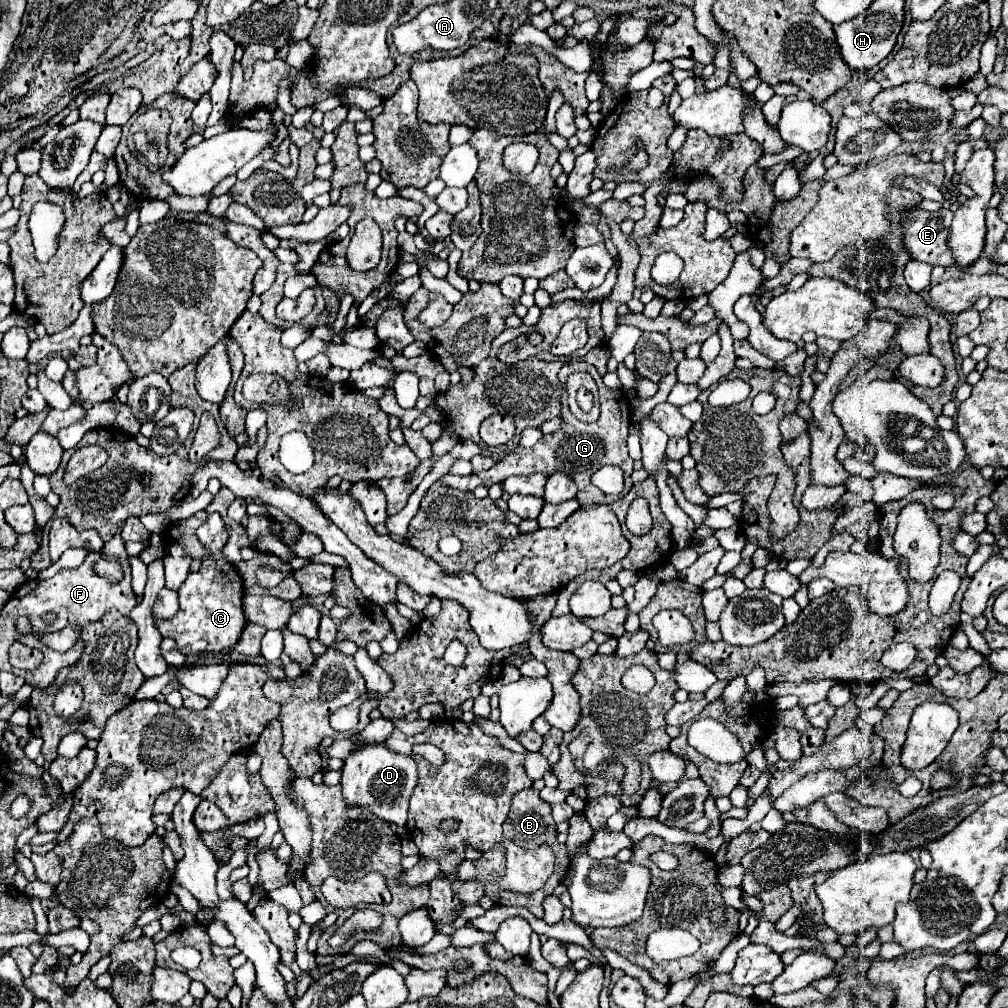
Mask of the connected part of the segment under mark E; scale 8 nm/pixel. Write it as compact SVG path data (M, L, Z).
M912 208L904 212L904 220L904 244L914 260L942 268L954 264L954 254L948 246L950 210L940 208L938 212L922 212Z

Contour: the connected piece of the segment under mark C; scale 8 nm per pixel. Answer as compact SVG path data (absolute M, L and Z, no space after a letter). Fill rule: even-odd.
M210 514L206 522L198 528L200 542L210 548L210 552L202 560L202 568L198 572L190 572L188 580L180 588L180 610L168 622L156 622L162 636L172 638L178 644L182 654L208 654L208 652L222 652L236 644L240 632L244 630L246 618L242 612L242 578L232 564L224 560L220 548L226 544L228 534L224 522L218 514Z

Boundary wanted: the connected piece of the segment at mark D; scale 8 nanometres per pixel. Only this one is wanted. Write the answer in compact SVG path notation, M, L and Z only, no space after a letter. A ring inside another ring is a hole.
M370 744L344 760L340 784L342 784L342 796L348 806L360 806L386 822L404 826L408 800L412 796L416 780L418 780L418 770L412 758L390 752L386 744Z

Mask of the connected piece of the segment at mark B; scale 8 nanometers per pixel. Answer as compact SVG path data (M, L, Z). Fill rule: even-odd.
M524 788L524 790L520 790L520 792L514 796L510 814L508 814L506 822L504 822L504 836L510 838L516 846L520 846L520 848L524 848L524 850L534 850L534 848L538 848L538 846L546 844L546 846L550 846L550 848L554 850L554 854L556 854L556 866L554 866L552 878L544 884L544 888L540 888L540 892L528 896L528 898L530 898L528 910L530 910L536 918L544 918L542 900L544 900L546 896L550 896L558 884L562 884L562 878L566 876L568 866L570 866L570 856L568 856L568 846L566 846L566 844L560 844L560 842L556 840L556 822L554 822L552 814L550 814L550 804L540 798L538 790L534 790L534 788Z

